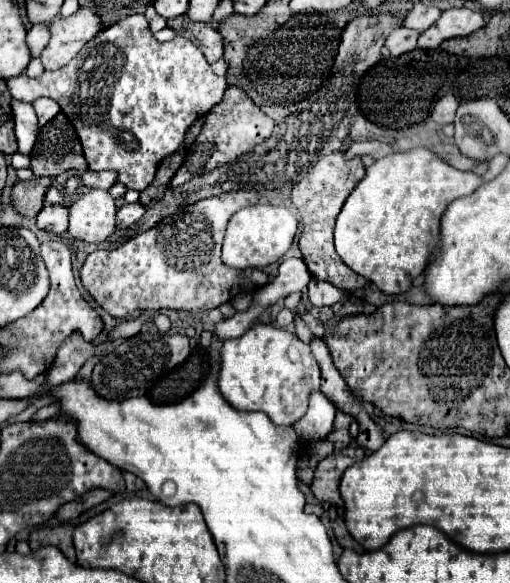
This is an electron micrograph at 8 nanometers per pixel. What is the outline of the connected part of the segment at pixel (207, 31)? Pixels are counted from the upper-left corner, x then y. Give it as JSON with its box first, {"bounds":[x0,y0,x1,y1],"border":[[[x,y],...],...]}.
{"bounds":[167,16,223,64],"border":[[[177,16],[167,20],[167,26],[173,28],[177,34],[189,38],[197,48],[201,48],[209,64],[217,62],[223,56],[223,38],[209,24],[191,22],[187,16]]]}

